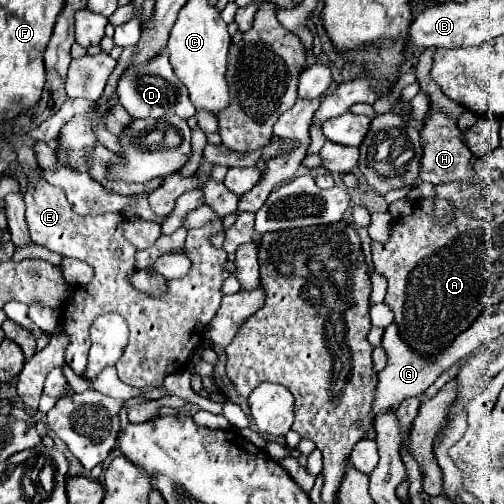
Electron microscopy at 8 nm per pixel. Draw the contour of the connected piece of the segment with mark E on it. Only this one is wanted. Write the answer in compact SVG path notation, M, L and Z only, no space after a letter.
M38 178L38 182L34 182L34 186L30 186L28 180L28 190L26 190L26 224L30 230L30 238L32 242L50 248L52 252L64 254L68 258L78 258L84 262L90 262L90 266L94 266L94 278L90 284L80 286L72 292L72 296L68 298L66 306L62 308L62 318L60 324L62 328L68 332L70 336L70 346L66 350L66 364L70 364L70 368L76 374L82 374L86 370L86 356L88 356L88 348L91 346L90 338L88 338L88 328L94 322L96 316L106 314L106 312L118 312L130 328L130 338L128 338L128 346L124 350L116 370L118 370L118 378L130 386L158 386L162 384L162 380L180 370L182 366L188 364L192 350L200 344L202 340L202 330L204 326L214 318L216 310L220 308L220 298L222 298L222 282L230 276L230 272L226 270L226 252L220 248L210 246L208 238L212 234L216 234L218 230L222 230L222 222L212 222L206 224L204 228L196 228L196 230L188 230L186 236L186 256L192 260L192 268L184 278L172 280L168 282L168 292L162 298L150 298L144 292L134 290L128 284L128 276L134 272L134 254L136 248L124 240L122 236L122 216L118 212L114 214L104 214L104 216L82 216L82 214L74 214L74 210L70 208L66 194L62 188L56 188L52 184L48 184L44 178Z

